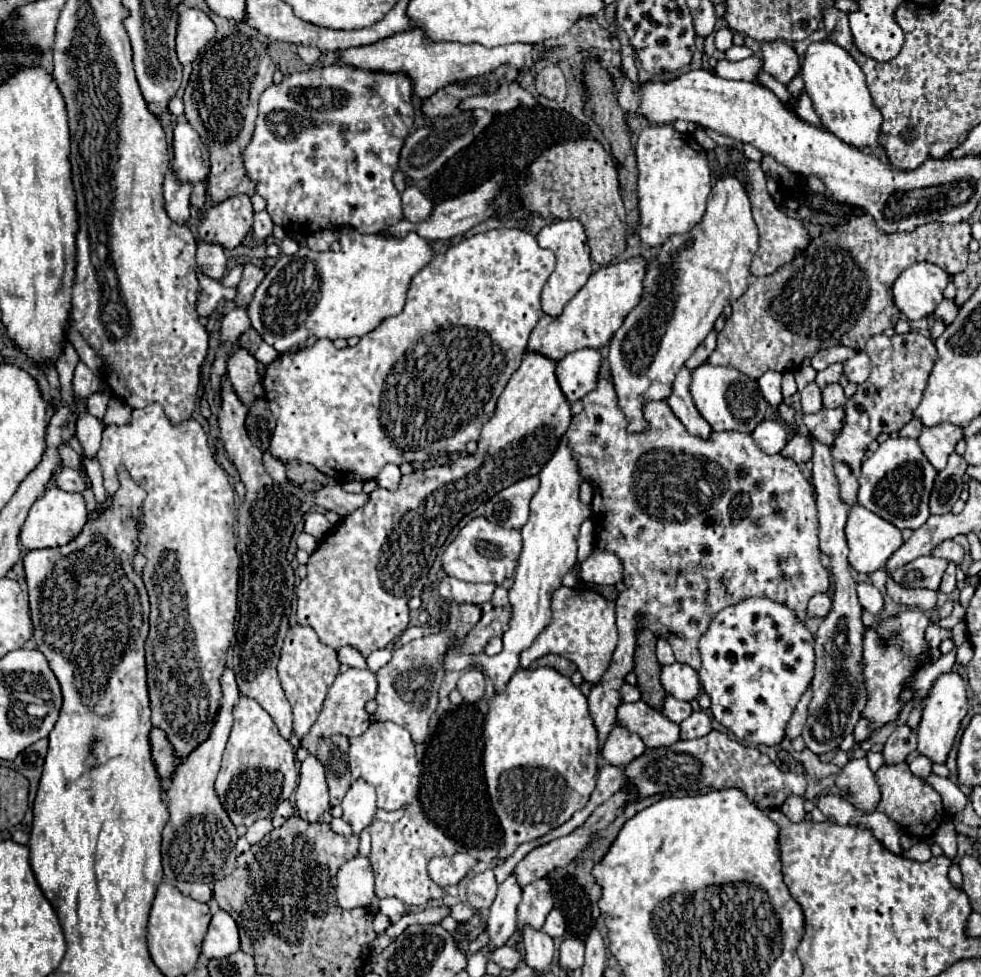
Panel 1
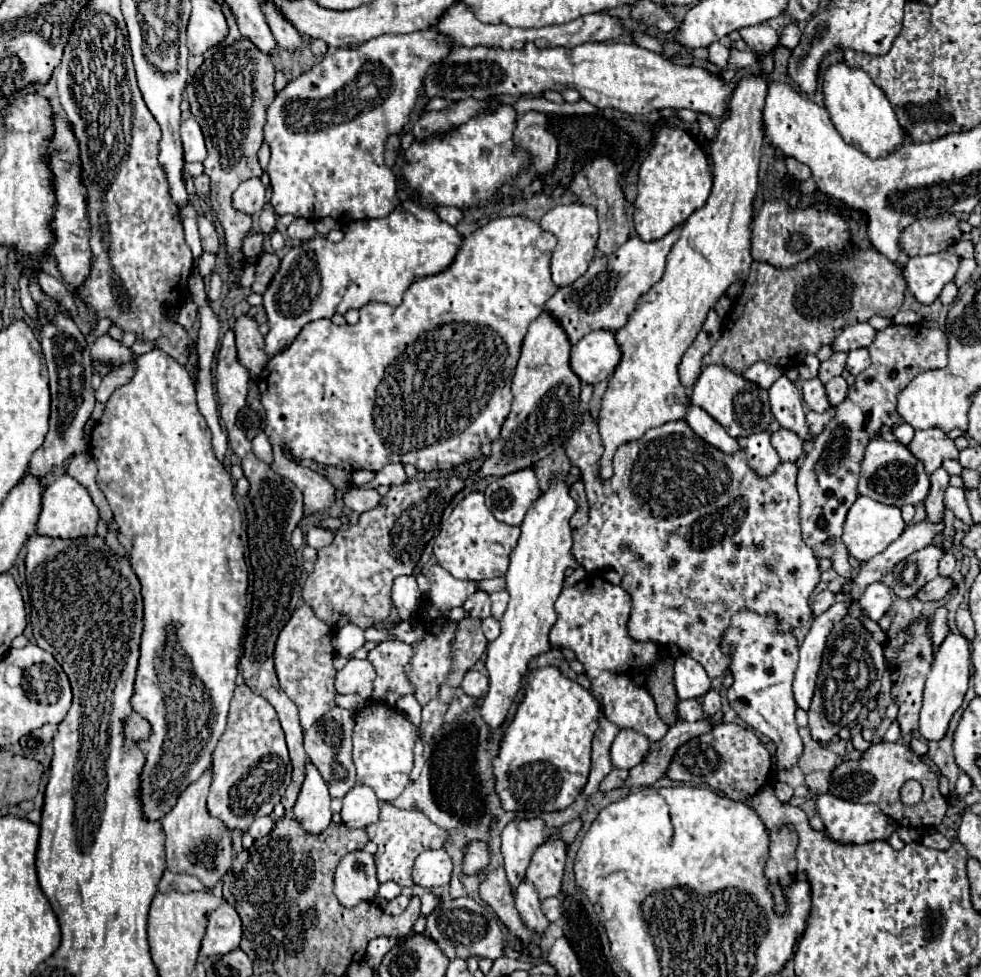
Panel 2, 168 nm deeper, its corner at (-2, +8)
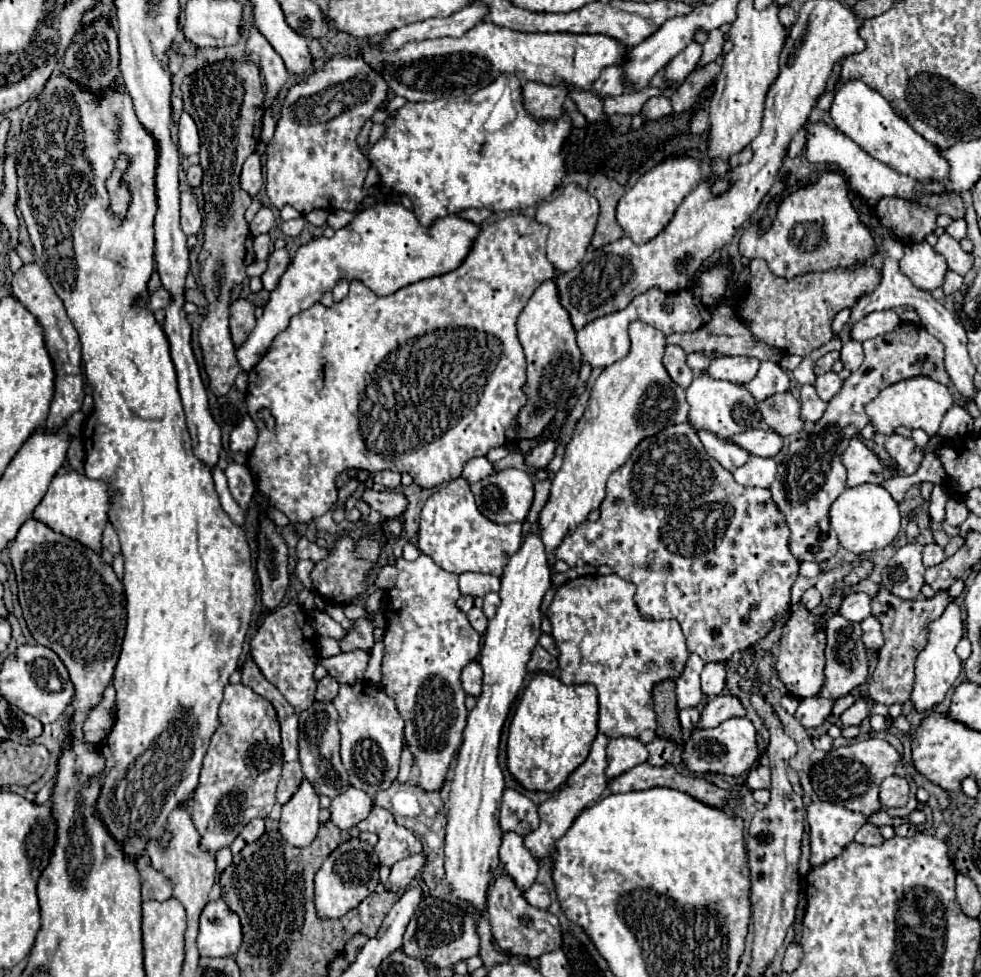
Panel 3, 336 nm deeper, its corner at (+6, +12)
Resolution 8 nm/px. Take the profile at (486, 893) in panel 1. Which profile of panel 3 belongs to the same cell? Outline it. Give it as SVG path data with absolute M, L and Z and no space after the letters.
M509 875L497 877L493 881L493 885L489 887L487 911L489 911L491 931L493 931L493 937L499 945L499 949L503 949L511 955L539 959L541 953L549 953L553 949L559 949L563 943L559 919L549 911L543 911L543 909L529 905L525 901L521 889L517 889L517 885L513 885L513 879Z

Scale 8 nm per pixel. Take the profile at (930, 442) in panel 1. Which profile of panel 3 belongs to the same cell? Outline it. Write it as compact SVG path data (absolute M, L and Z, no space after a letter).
M891 435L883 443L885 451L891 455L891 459L897 463L899 469L903 469L905 475L913 475L919 469L923 453L915 445L913 439L905 439L901 435Z

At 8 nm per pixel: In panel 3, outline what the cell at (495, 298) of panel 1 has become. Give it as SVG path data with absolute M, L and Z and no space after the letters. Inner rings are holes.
M507 215L499 221L495 221L495 223L485 223L481 227L481 233L473 243L471 253L461 263L461 267L457 267L451 273L417 281L417 283L407 285L407 287L403 287L403 289L399 289L399 291L395 291L393 295L387 295L387 297L377 297L361 281L351 281L349 283L349 293L343 301L333 303L331 307L315 303L309 309L297 313L291 319L289 327L273 339L273 343L269 345L265 357L261 357L257 367L249 373L247 411L249 411L251 419L255 421L255 425L259 429L259 437L257 437L255 447L247 455L247 467L249 467L251 475L255 477L259 493L263 493L275 509L283 511L291 519L291 523L297 523L297 521L309 523L311 519L321 517L323 513L333 509L333 505L337 501L335 479L345 469L363 467L371 473L377 473L377 471L383 471L383 469L397 471L397 473L409 473L421 489L431 489L431 487L441 485L445 481L457 479L463 471L463 465L469 459L483 457L483 455L487 455L489 449L505 445L507 443L507 435L505 435L507 429L515 427L519 431L517 413L527 403L527 397L525 397L525 391L523 391L523 385L525 385L525 379L527 379L525 377L527 361L525 361L523 347L517 339L517 317L523 311L523 307L527 305L533 291L545 279L555 277L555 267L545 257L547 235L549 235L547 225L541 225L535 219L525 217L525 215ZM261 407L267 407L271 411L271 415L275 419L273 429L267 429L265 423L259 419L257 411Z

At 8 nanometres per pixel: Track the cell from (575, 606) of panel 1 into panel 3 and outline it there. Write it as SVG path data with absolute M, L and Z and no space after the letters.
M585 575L563 583L549 605L547 617L553 625L551 637L559 649L559 669L561 681L565 685L571 683L591 683L599 693L599 731L613 737L633 737L643 745L655 739L655 711L651 691L663 679L677 679L681 669L685 669L685 661L689 659L689 651L685 645L685 635L677 621L661 619L653 621L641 615L635 603L635 585L625 581L623 577L611 575Z

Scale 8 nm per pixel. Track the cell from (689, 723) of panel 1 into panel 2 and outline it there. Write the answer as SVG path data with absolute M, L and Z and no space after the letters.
M711 689L703 697L703 713L705 713L705 717L713 717L719 709L721 709L721 695L719 695L719 691Z

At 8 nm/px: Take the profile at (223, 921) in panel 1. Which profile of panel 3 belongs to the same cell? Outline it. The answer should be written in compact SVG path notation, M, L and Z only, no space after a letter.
M223 899L209 901L201 913L197 949L201 957L233 957L241 945L241 923Z

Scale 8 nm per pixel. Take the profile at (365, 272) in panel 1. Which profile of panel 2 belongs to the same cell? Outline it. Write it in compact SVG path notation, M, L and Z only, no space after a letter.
M403 201L389 217L351 221L341 243L313 237L289 249L281 259L269 289L263 293L263 307L269 319L265 351L269 357L287 349L299 331L317 319L345 315L349 309L381 301L401 305L405 289L419 275L435 275L449 267L461 237L449 223L441 221L433 209L413 201Z

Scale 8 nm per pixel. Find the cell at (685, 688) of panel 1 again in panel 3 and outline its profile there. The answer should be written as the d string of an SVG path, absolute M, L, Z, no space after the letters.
M691 655L685 671L681 673L681 677L677 679L677 707L679 709L689 709L689 707L697 707L703 701L703 693L701 693L701 683L699 683L699 675L703 669L703 661L699 655Z

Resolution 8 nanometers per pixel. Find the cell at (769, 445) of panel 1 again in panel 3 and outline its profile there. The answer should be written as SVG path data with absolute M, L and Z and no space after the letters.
M753 455L743 467L739 467L733 477L745 487L771 487L777 473L777 463L769 457Z

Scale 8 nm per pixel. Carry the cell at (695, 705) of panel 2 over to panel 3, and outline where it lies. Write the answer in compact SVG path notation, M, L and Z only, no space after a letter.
M683 709L679 711L679 719L681 719L681 727L685 731L697 731L697 721L699 721L701 713L697 709Z

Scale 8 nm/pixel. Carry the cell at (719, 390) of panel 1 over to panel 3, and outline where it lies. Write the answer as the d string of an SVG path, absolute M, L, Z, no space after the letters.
M697 375L687 389L687 403L689 403L689 423L701 431L711 431L721 439L731 439L735 433L757 429L761 423L761 413L753 395L743 387L731 381L711 379L707 375Z

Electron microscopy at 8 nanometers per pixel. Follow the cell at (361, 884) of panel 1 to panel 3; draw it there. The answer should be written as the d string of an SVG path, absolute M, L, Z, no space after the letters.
M359 837L341 843L315 873L315 909L319 919L337 919L355 909L379 885L379 859L373 847Z

